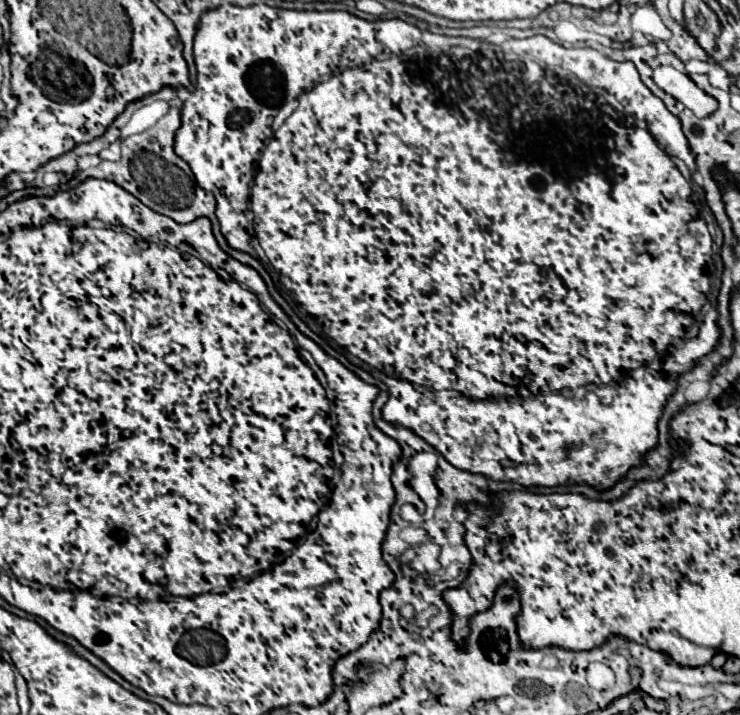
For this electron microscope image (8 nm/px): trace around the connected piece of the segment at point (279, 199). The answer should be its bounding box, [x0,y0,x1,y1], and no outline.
[174,3,722,491]

